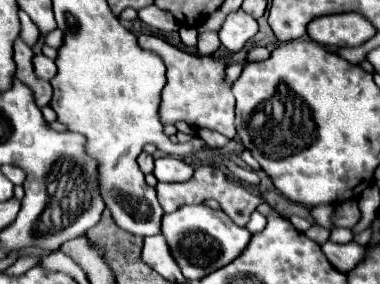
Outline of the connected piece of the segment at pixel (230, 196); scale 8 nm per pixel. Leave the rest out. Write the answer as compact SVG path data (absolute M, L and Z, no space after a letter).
M200 166L194 170L194 176L188 180L188 182L180 182L180 184L164 184L160 182L156 186L156 192L158 192L158 200L164 208L164 212L174 212L178 210L180 206L186 206L186 204L202 204L204 200L218 200L222 210L238 224L238 226L246 226L248 220L250 220L250 214L262 204L266 202L262 196L254 196L250 194L244 186L228 180L224 176L224 172L220 168L214 168L214 166Z

